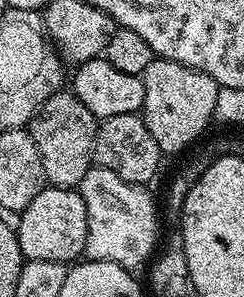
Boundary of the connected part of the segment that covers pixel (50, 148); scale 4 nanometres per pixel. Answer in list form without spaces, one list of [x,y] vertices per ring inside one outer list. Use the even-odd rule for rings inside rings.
[[[61,89],[56,91],[40,106],[40,110],[33,116],[30,130],[34,139],[34,145],[38,147],[38,157],[42,161],[44,178],[53,187],[67,187],[69,189],[79,188],[82,177],[86,177],[89,167],[93,166],[92,150],[94,149],[94,137],[98,120],[71,90]]]

